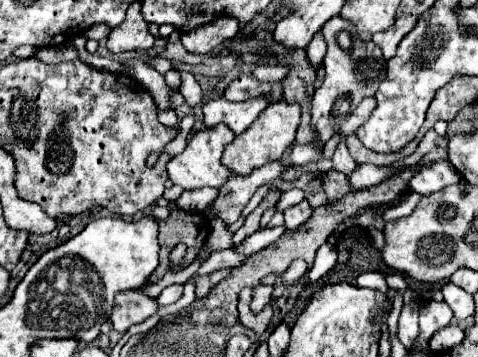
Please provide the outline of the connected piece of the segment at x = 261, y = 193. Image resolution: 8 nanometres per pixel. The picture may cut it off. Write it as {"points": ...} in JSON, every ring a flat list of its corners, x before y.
{"points":[[262,186,260,187,253,197,250,199,248,204,243,208,242,210,242,217,248,216,257,206,258,204,263,200,263,198,267,195,267,193,272,190,274,186]]}

